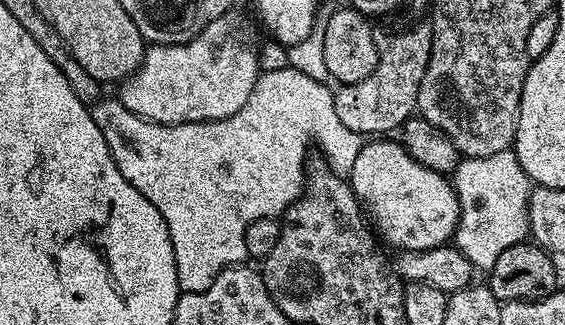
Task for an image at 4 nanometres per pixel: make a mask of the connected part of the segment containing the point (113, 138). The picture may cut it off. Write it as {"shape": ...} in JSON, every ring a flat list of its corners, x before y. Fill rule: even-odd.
{"shape":[[315,28,303,42,289,45,287,52,288,66,284,70,262,72,252,94,248,94,248,102,244,102,236,114,223,120,205,120,199,124,151,124,144,117,132,114,132,110,118,98,99,99,90,108,120,174,124,174,127,182,136,186,136,190,160,210,164,222,168,222,168,234,176,254,176,278,182,292,208,290,224,268,241,265,247,259,244,230,248,230,256,218,281,217,291,204,297,202,304,191,306,161,313,140,322,147,319,148,321,155,339,174,350,173,356,154,360,154,363,137,340,122,334,92,321,84,327,83,330,77,324,63,322,29]]}

